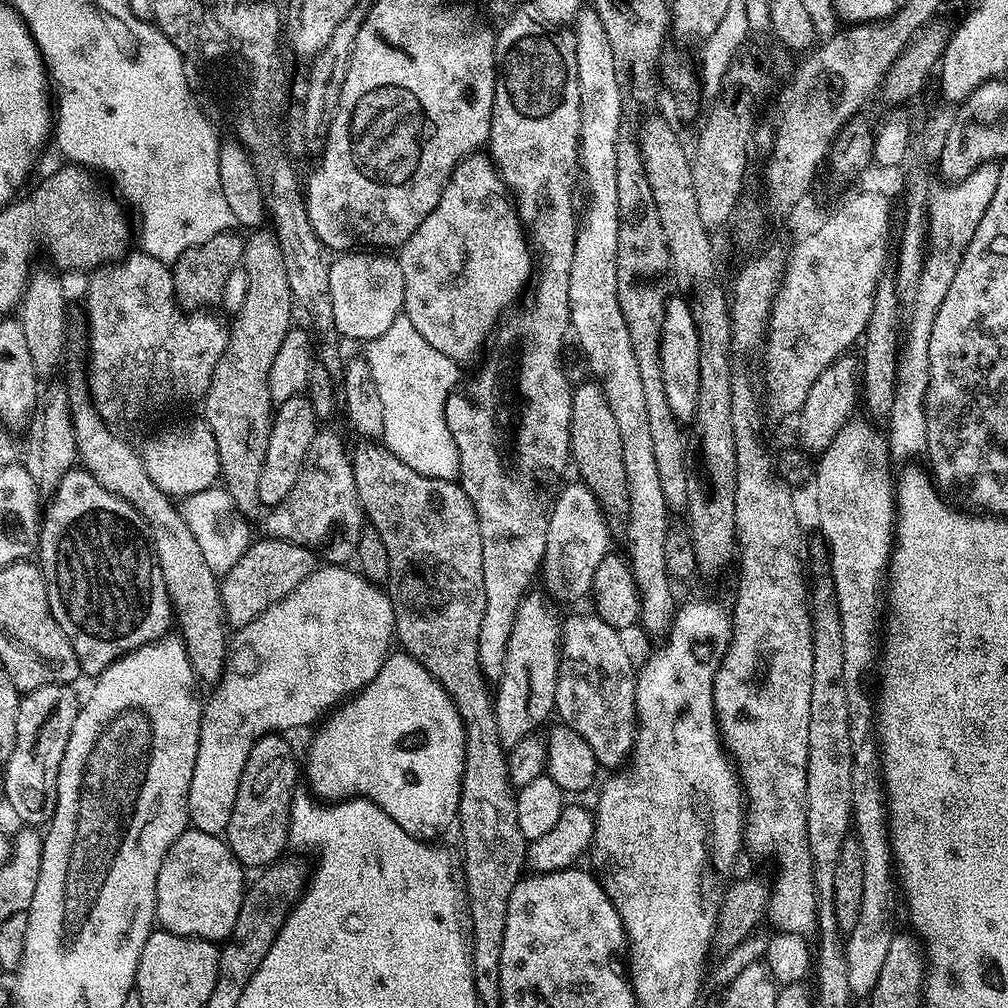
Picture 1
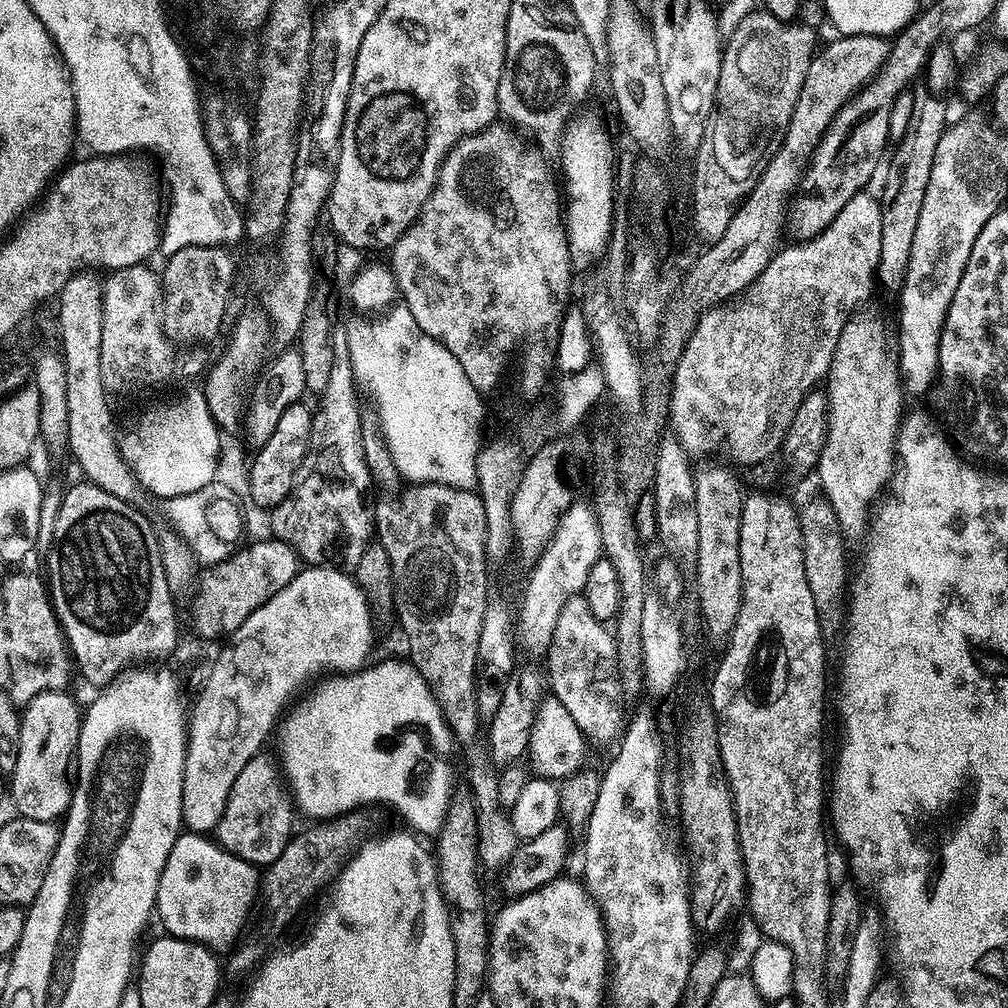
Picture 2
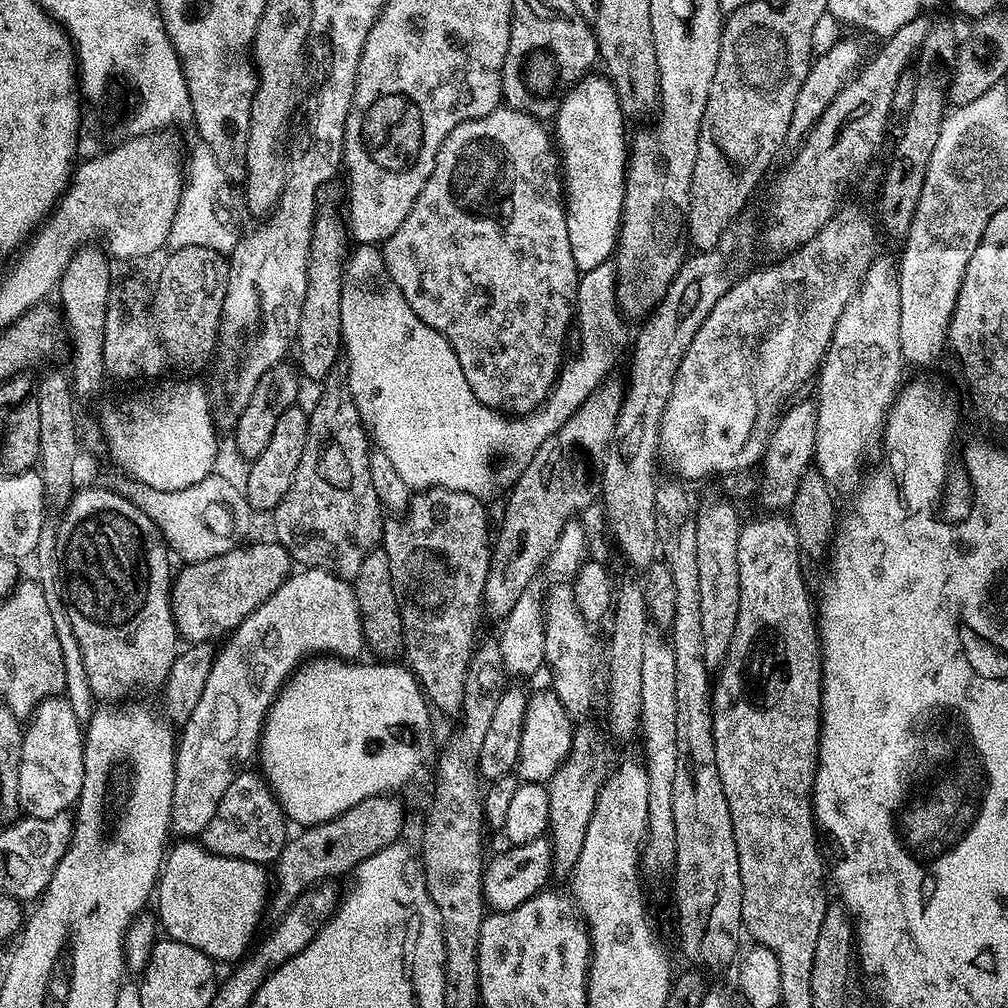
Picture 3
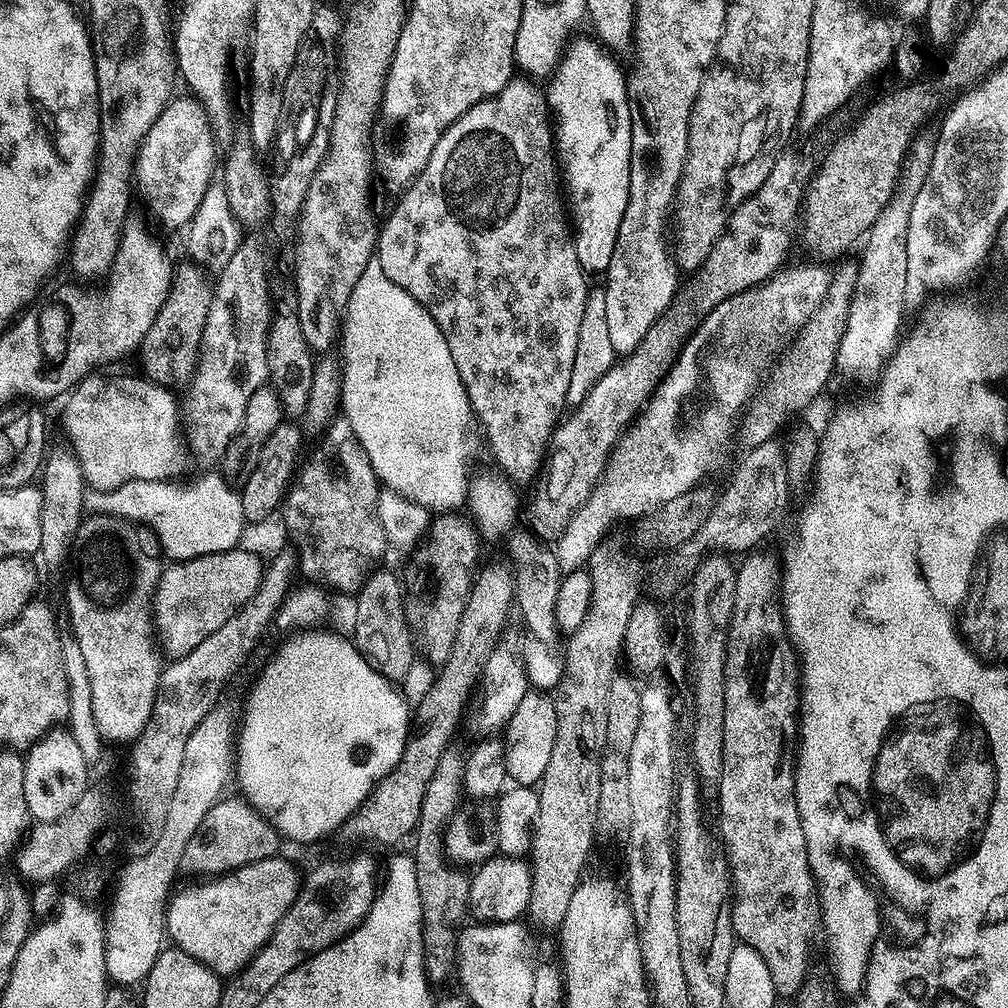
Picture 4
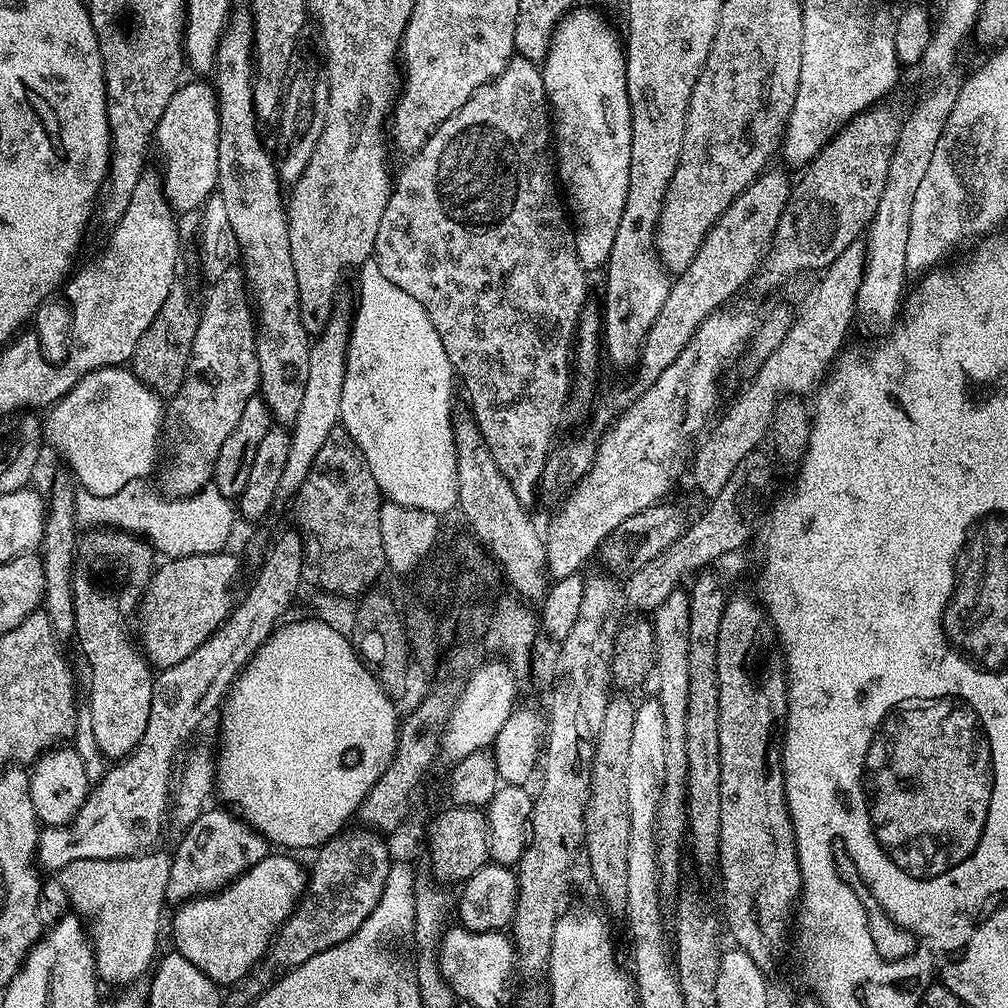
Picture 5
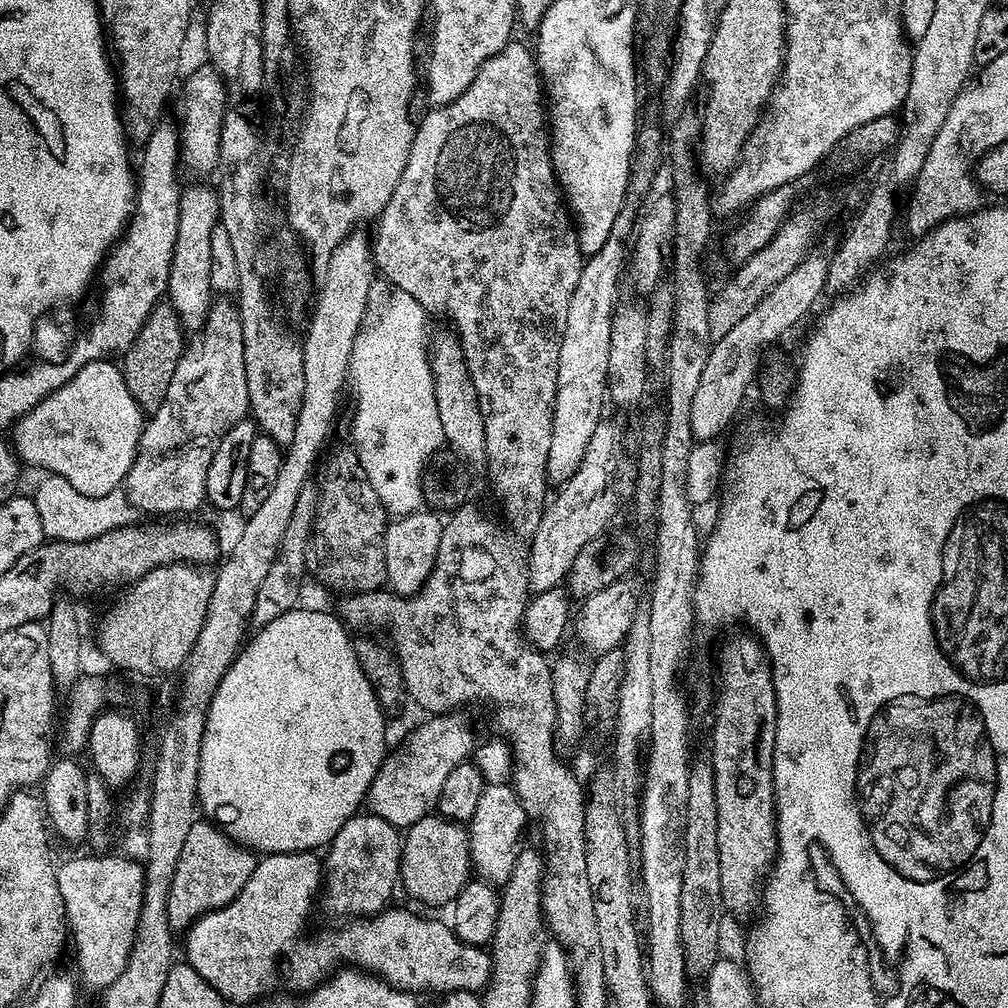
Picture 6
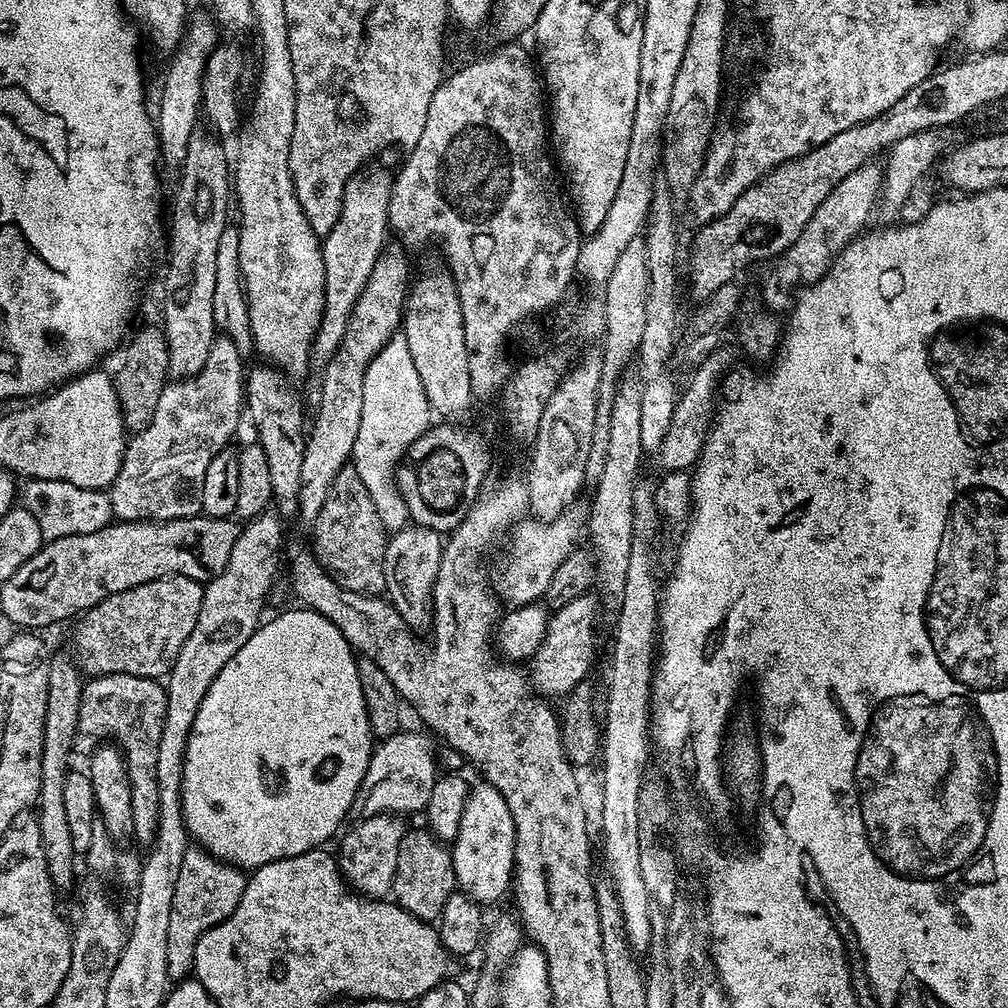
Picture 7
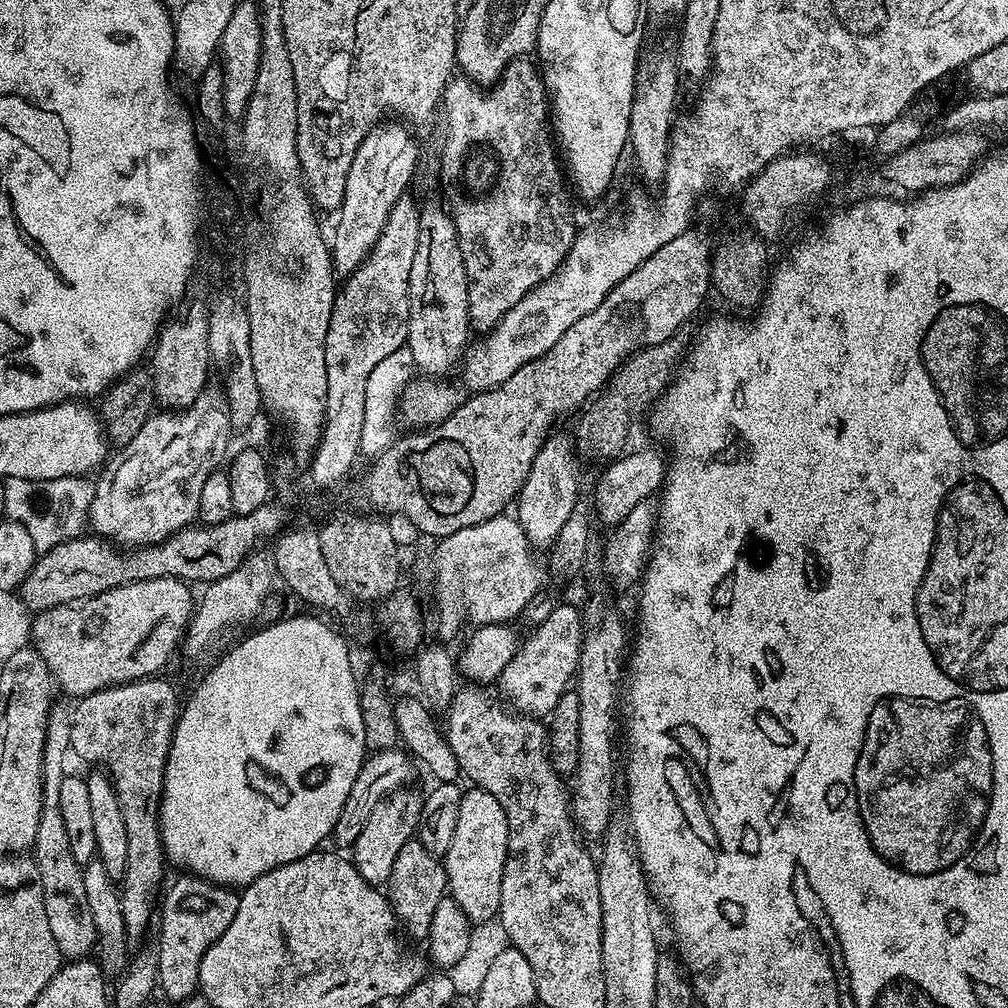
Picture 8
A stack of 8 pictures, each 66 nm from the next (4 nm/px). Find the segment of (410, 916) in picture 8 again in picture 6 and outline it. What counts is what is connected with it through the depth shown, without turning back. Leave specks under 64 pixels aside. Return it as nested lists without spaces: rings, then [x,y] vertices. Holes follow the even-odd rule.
[[[433,814],[411,825],[400,846],[400,884],[428,908],[451,905],[473,875],[468,831],[459,822]]]

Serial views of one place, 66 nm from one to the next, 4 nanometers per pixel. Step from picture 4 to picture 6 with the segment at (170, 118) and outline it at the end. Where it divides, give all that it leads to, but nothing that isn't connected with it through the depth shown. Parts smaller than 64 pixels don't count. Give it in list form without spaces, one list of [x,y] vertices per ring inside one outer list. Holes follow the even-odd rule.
[[[204,62],[188,76],[180,94],[180,159],[185,169],[192,172],[215,171],[220,163],[220,139],[228,95],[224,79],[211,63]]]

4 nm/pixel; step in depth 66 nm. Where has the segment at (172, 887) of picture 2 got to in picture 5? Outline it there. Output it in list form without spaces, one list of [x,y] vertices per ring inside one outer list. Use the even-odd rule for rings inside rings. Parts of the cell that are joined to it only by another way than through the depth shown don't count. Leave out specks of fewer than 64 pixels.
[[[269,854],[262,862],[248,868],[239,878],[231,884],[213,892],[210,896],[198,896],[194,900],[186,900],[175,909],[176,917],[172,920],[172,940],[175,951],[182,954],[182,958],[190,958],[202,974],[206,974],[218,986],[235,986],[249,975],[265,959],[266,953],[271,949],[272,941],[286,918],[294,909],[300,897],[304,895],[306,883],[305,869],[300,869],[296,860],[291,860],[291,855]]]

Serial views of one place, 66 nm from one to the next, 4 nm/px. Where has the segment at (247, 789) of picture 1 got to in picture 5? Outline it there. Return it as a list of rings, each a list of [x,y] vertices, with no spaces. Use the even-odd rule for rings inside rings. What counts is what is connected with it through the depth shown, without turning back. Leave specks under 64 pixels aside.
[[[209,807],[183,831],[184,837],[172,856],[170,882],[166,882],[164,898],[169,905],[179,906],[186,900],[210,896],[213,892],[220,891],[270,854],[269,841],[265,840],[247,820],[227,807],[219,807]]]

